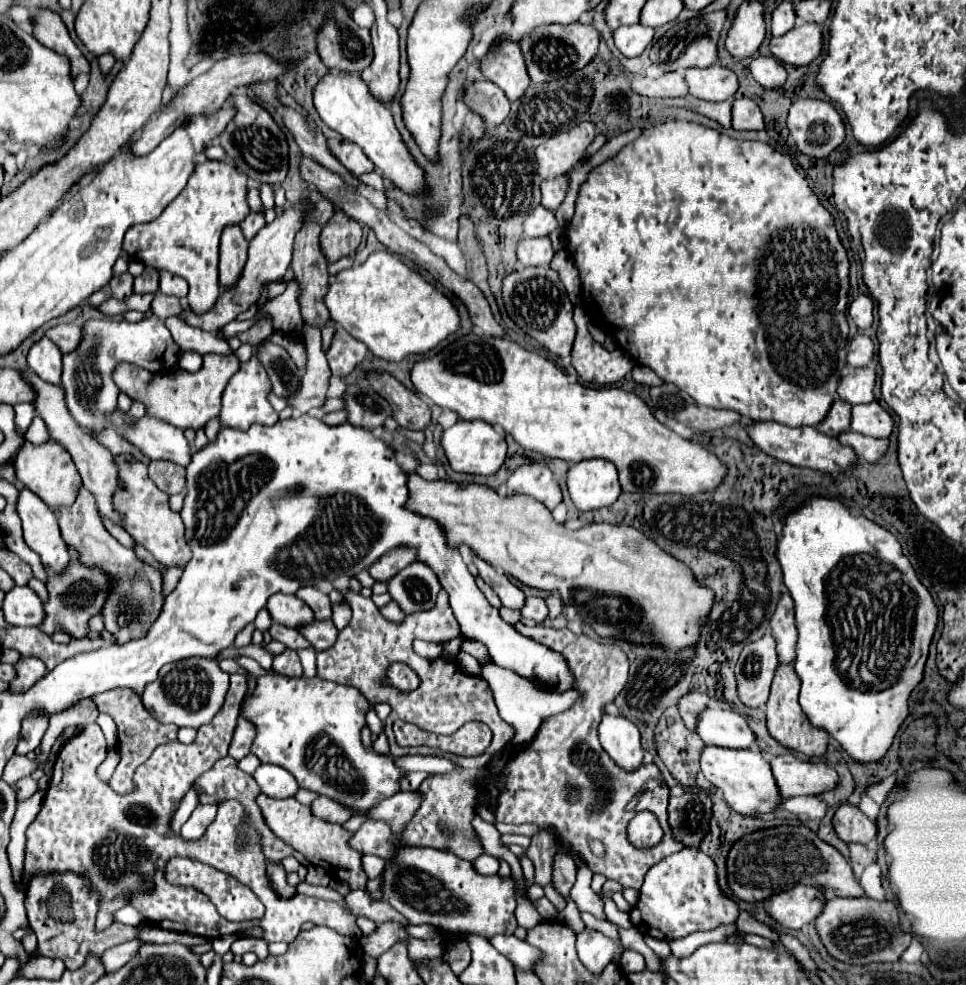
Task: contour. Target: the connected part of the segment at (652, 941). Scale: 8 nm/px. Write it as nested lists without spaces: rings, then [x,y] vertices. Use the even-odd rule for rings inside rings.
[[[646,935],[644,940],[658,957],[666,958],[671,954],[671,949],[668,941],[660,940],[650,935]]]

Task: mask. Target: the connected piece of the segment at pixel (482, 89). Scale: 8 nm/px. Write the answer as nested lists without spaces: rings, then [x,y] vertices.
[[[486,80],[468,84],[464,102],[468,102],[472,110],[484,116],[488,126],[500,126],[510,114],[510,100],[506,98],[506,94],[496,84]]]

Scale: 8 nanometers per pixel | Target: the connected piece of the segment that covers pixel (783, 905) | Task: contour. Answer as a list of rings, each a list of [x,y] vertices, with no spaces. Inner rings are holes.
[[[796,884],[786,892],[774,894],[768,900],[766,912],[784,928],[800,930],[808,926],[816,918],[816,914],[820,914],[824,902],[826,898],[814,886]]]

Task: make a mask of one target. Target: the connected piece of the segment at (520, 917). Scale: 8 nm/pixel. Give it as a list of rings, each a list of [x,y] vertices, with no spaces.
[[[520,896],[518,902],[520,904],[516,906],[516,912],[514,912],[516,914],[516,920],[518,920],[518,926],[530,930],[532,926],[536,926],[536,924],[542,922],[542,916],[536,912],[536,908],[528,900],[524,900],[524,896]]]

